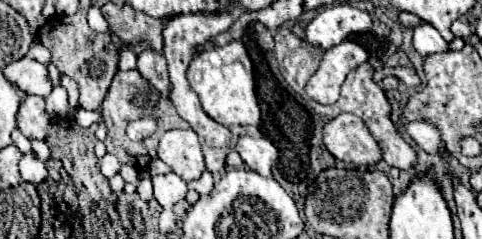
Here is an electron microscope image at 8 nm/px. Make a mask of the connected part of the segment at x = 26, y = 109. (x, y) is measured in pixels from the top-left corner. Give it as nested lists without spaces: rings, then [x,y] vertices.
[[[26,96],[20,102],[18,116],[16,116],[18,130],[26,138],[36,138],[36,140],[46,140],[48,136],[48,126],[50,126],[50,114],[44,108],[44,98],[40,96]]]

